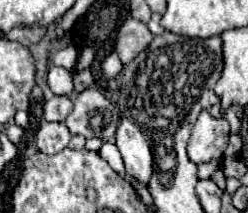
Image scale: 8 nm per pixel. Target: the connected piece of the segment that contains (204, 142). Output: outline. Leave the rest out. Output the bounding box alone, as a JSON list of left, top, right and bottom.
[187,110,229,164]

